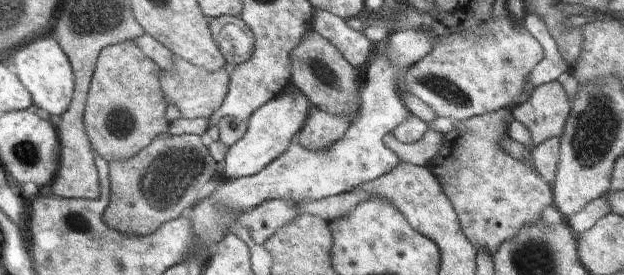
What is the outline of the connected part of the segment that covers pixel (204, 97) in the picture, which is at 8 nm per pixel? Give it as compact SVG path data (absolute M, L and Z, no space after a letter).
M173 54L172 66L168 70L159 68L159 83L167 104L179 108L185 119L209 119L219 106L222 106L228 92L230 68L209 73L202 67L194 66L187 60Z

